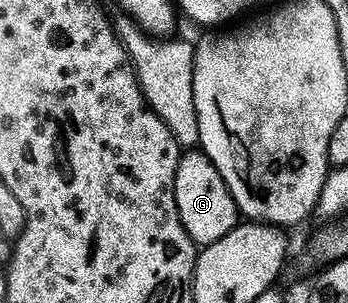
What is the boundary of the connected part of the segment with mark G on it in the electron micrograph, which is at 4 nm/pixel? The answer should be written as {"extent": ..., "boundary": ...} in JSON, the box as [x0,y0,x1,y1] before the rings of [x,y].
{"extent":[174,148,240,247],"boundary":[[[193,148],[181,155],[174,177],[174,195],[176,208],[180,212],[180,220],[188,232],[188,236],[199,247],[212,244],[220,240],[234,226],[239,225],[240,215],[229,188],[224,184],[220,172],[208,160],[208,156],[201,149]]]}

